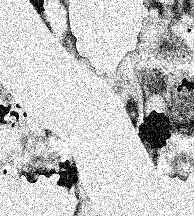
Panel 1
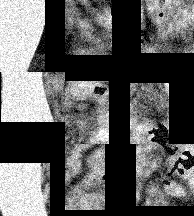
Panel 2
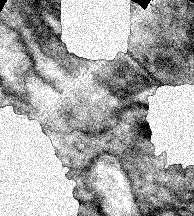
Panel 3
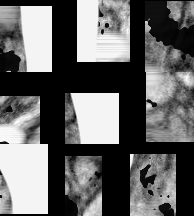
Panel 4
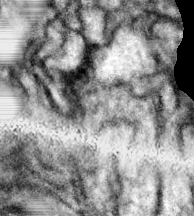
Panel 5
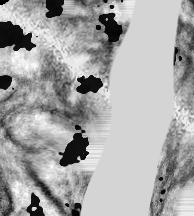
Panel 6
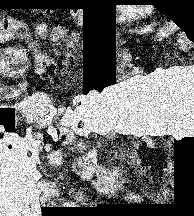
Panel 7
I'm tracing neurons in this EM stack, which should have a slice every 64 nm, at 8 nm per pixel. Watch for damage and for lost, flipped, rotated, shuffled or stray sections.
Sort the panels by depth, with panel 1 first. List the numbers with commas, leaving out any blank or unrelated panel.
1, 2, 3, 4, 5, 6, 7

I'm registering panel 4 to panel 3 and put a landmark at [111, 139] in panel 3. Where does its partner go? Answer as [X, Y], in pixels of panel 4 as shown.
[113, 0]

